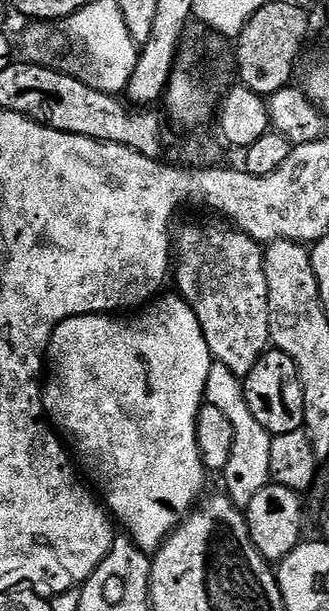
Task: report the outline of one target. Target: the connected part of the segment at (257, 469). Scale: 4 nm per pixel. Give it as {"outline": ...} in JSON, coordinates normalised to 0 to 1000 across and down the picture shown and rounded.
{"outline":[[[650,591],[638,596],[623,658],[657,663],[657,669],[669,669],[669,676],[681,676],[681,682],[693,682],[696,692],[705,694],[705,741],[669,782],[687,789],[681,809],[708,820],[714,830],[745,833],[766,827],[766,813],[778,813],[778,807],[790,807],[790,800],[802,800],[809,792],[824,789],[818,761],[827,714],[815,702],[802,702],[802,696],[790,696],[790,689],[778,689],[766,669],[754,669],[736,620],[678,594]]]}

